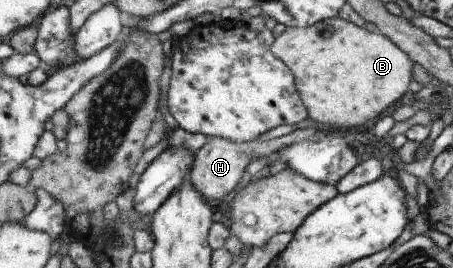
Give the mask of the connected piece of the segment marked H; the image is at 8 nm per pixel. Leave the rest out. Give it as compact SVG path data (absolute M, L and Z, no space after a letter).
M310 127L293 130L275 139L251 143L235 143L233 140L210 136L204 147L196 154L196 161L192 166L191 182L196 184L209 202L219 207L234 195L238 187L241 187L243 174L248 170L252 160L262 156L275 157L277 152L283 148L304 141L314 134L315 131Z

